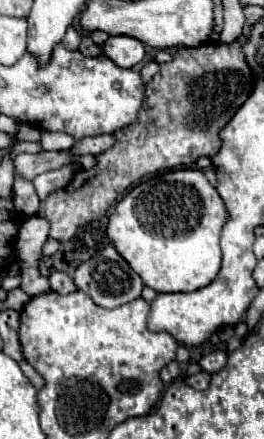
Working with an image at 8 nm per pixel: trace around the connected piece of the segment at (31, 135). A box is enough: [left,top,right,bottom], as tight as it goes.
[16,123,41,142]

